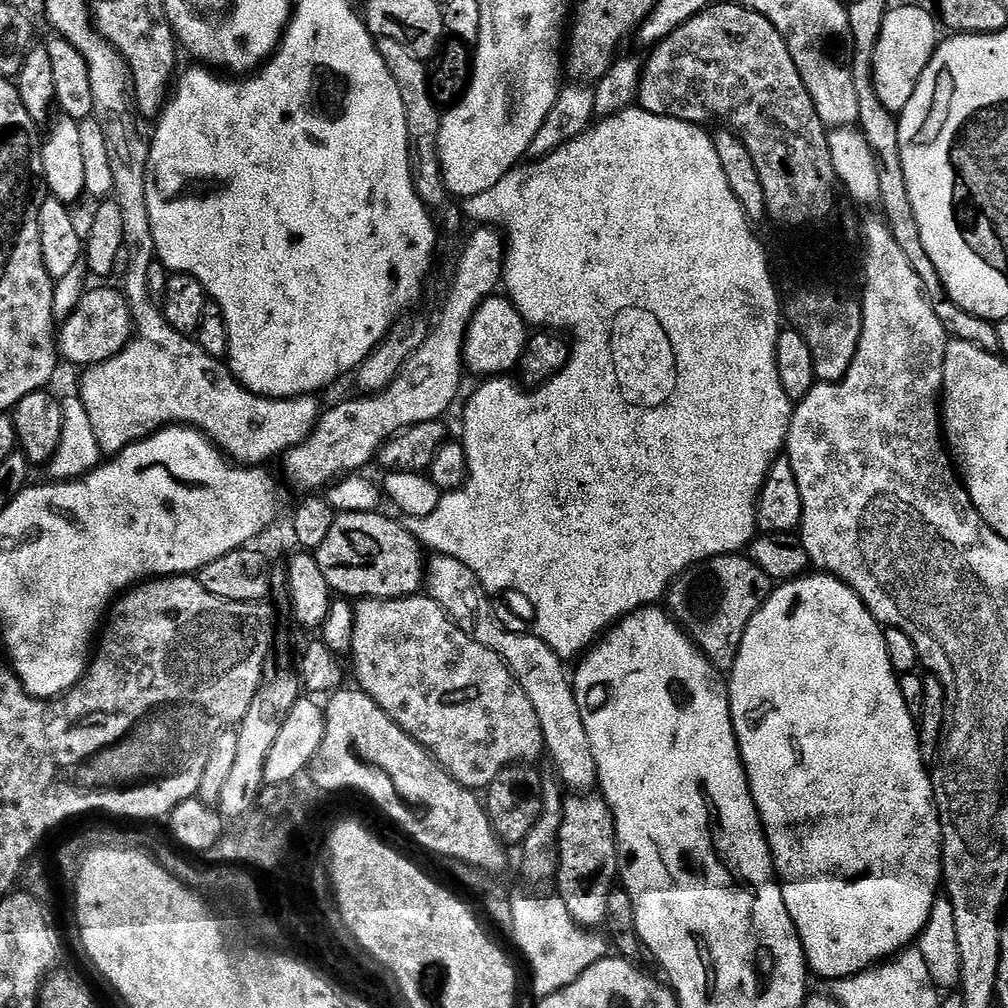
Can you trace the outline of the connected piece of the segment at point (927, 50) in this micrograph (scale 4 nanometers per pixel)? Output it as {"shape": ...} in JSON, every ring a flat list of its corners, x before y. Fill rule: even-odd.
{"shape":[[908,4,905,8,896,8,893,7,891,10,888,10,884,15,884,21,881,26,881,34,877,40,876,50,873,54,873,62,872,62,872,76,873,76,873,86,874,90,877,91,877,98,879,102,882,102,882,106,886,108,888,112,891,114,898,114,900,111,906,106,906,102,910,102,910,98,914,98,914,90,918,86,918,82,920,81,920,75,926,70,926,66,930,62,930,58,932,57,932,53,936,50,936,45,938,43,938,37,936,37,936,24,938,28,938,20,935,15,932,16,927,12,924,8,915,8,914,5]]}

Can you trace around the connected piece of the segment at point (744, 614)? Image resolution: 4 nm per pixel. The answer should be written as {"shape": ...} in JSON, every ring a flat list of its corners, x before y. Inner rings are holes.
{"shape":[[744,554,717,556,715,572,720,575,720,584,726,588,726,599,716,620,712,622,712,625,709,625,707,635,704,636,704,645,699,649,716,669,730,670,736,661,736,655,748,629,748,624,754,618,756,611,772,595,774,581],[743,584,744,592,740,589]]}

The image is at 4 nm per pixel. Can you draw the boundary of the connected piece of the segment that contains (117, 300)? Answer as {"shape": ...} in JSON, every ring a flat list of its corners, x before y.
{"shape":[[96,288,80,300,68,321,58,328,58,352,72,364,91,366,114,358,124,350,131,339,134,325,128,302,119,291,112,288]]}

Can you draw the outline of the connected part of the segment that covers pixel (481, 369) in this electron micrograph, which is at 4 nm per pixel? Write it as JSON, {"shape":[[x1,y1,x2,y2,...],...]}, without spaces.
{"shape":[[493,294,482,301,468,324,464,338,463,363,470,373,477,372,480,378,500,378,517,367,524,357,530,332,512,301,500,294]]}

